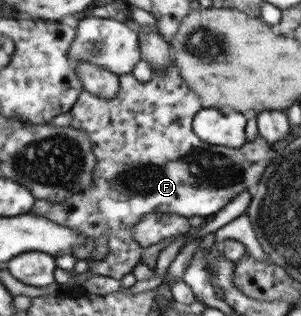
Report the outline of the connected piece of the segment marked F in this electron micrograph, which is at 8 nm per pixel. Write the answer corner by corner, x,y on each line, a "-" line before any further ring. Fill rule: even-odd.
173,57
168,68
155,70
149,82
139,82
132,73
121,76
120,89
115,98
99,98
84,89
71,111
70,126
86,132
98,159
97,168
94,170
94,184
86,188
86,191
71,195
64,203
50,203
48,200
38,199
30,212
76,230
86,241
73,248
72,256
77,260
85,260
88,270
94,274
110,276
121,281
141,262
144,250
139,241
134,239
134,226
144,216
150,212
174,212
188,219
192,216
209,219
235,196
255,187
265,167
270,163
266,154
271,149
271,144
259,133
254,140
247,141
239,148
217,146
203,141
193,129
194,117
200,111
202,99
183,80
-
105,234
109,234
109,252
102,260
94,260
91,255
97,248
95,240

